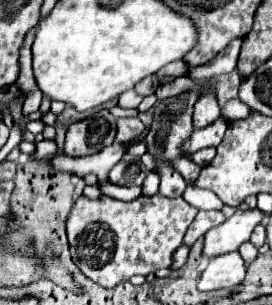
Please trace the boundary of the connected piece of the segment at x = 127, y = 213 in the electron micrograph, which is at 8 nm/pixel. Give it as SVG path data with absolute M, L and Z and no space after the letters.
M159 194L139 196L131 202L109 196L101 196L99 200L81 196L67 220L71 258L87 278L105 288L115 288L139 274L155 274L173 264L173 254L183 244L183 236L197 212L183 198L165 198Z

